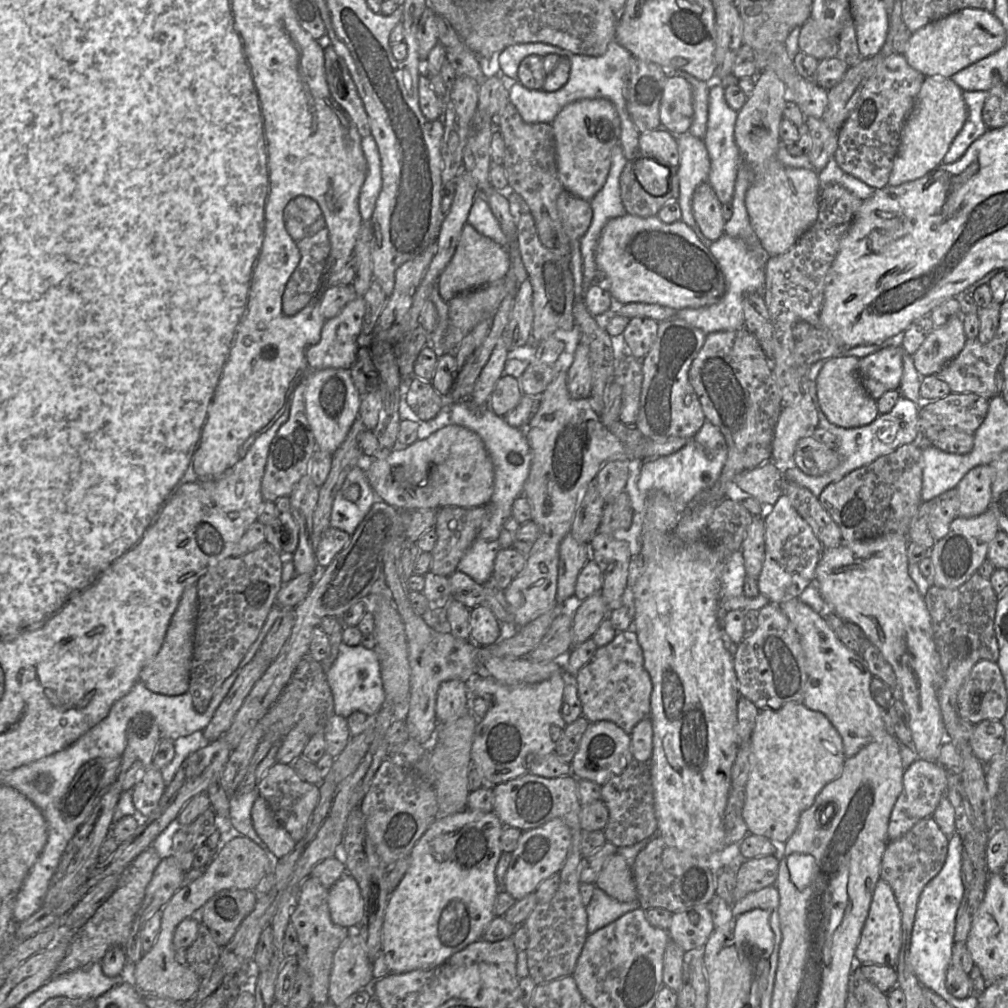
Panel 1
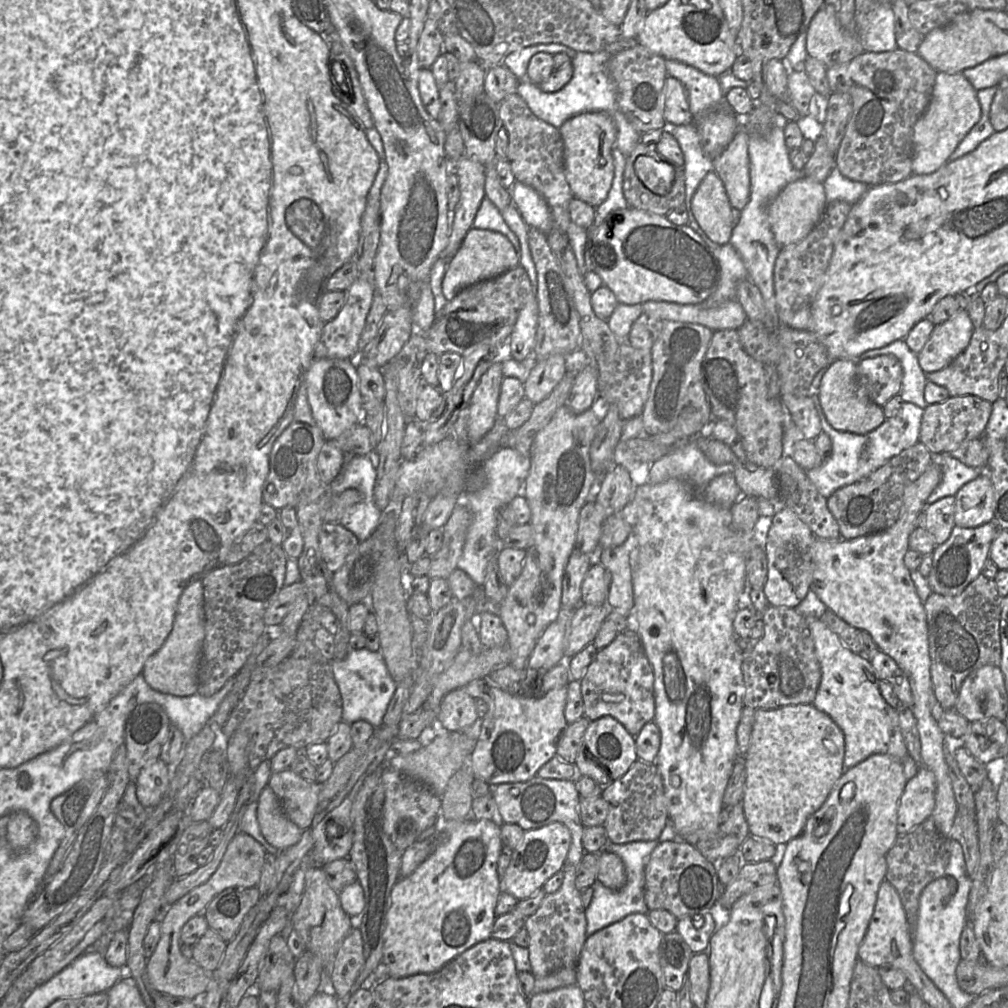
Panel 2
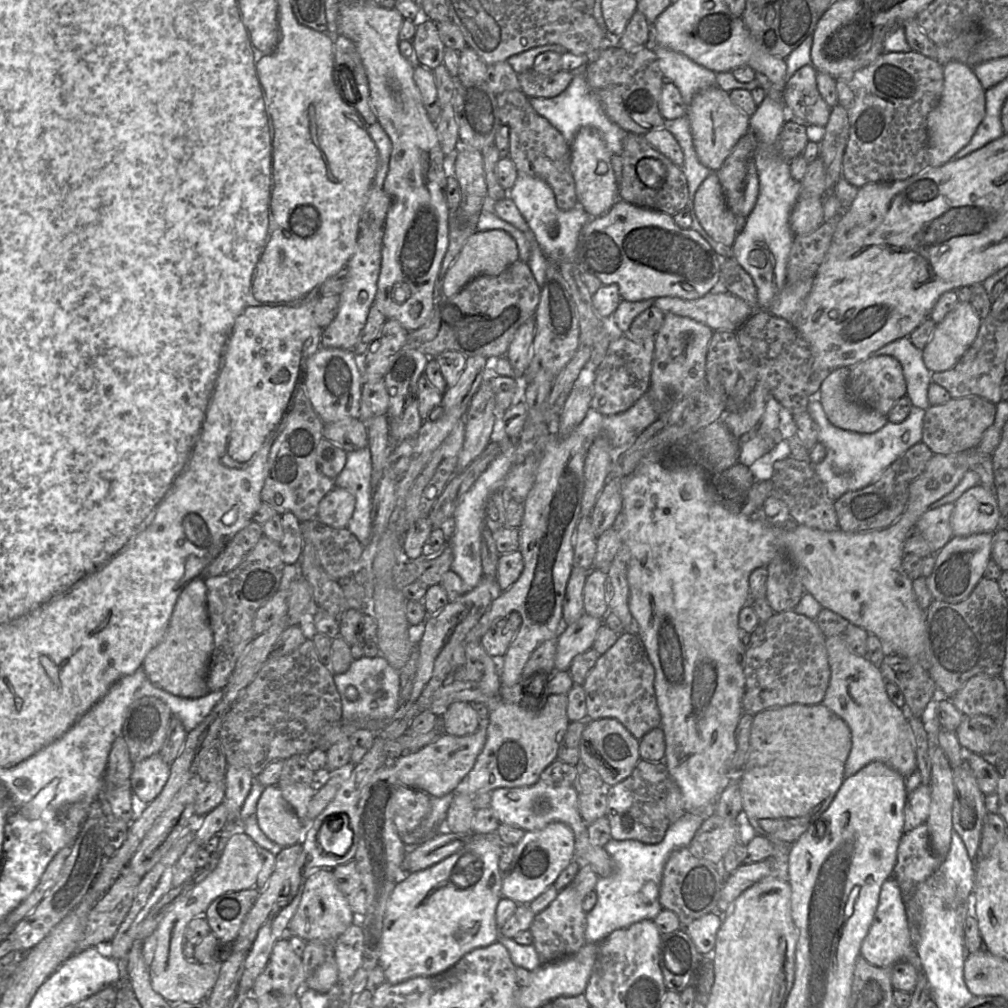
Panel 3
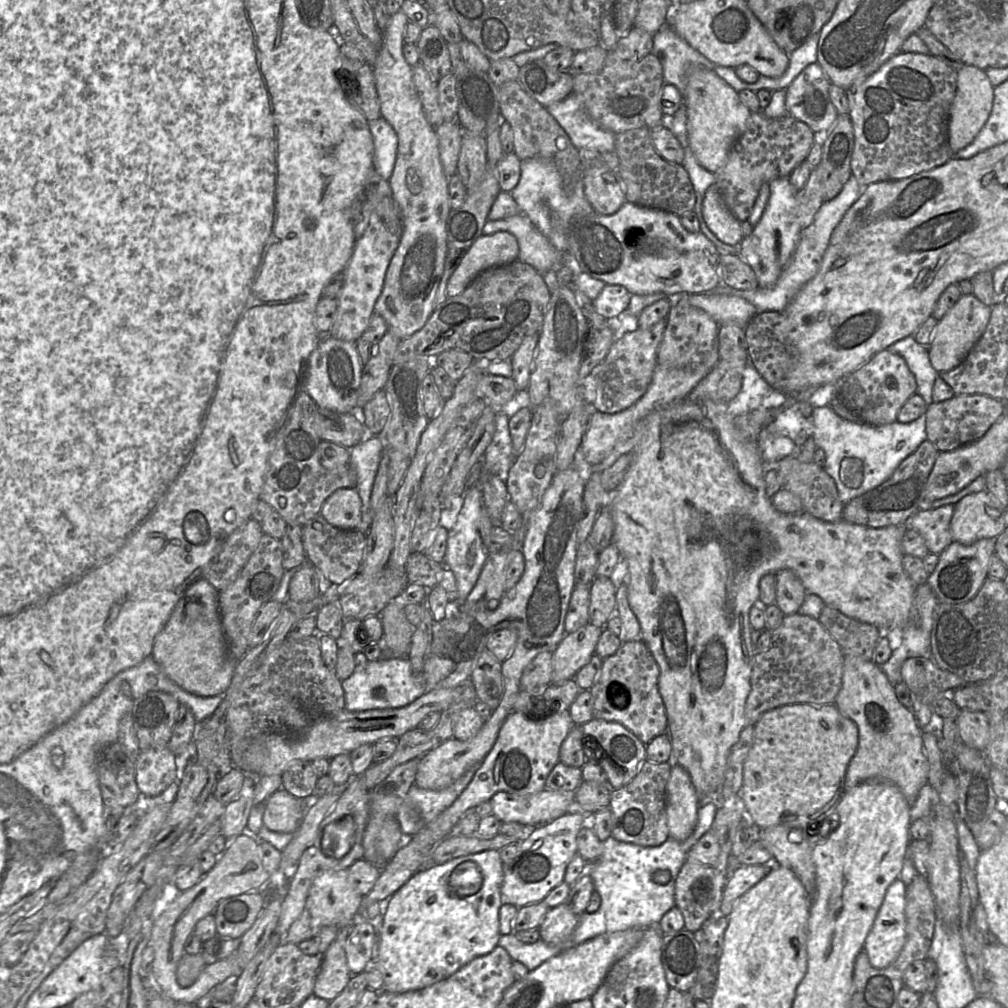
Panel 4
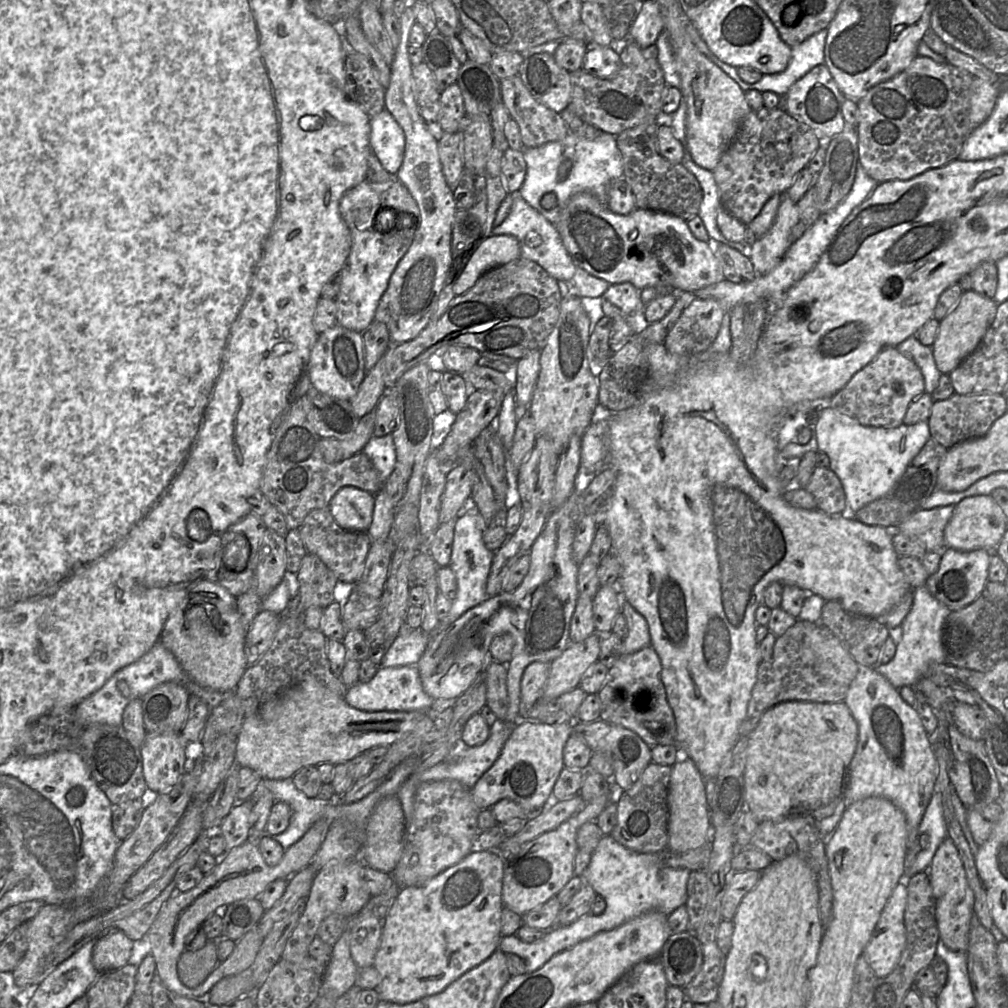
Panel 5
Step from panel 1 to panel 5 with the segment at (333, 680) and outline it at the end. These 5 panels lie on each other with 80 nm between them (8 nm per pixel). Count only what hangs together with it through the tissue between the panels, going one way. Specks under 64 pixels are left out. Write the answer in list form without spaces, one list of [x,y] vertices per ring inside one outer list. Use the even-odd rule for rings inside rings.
[[[417,665],[387,668],[379,666],[369,682],[357,682],[349,687],[345,700],[351,707],[366,712],[427,710],[434,702],[422,686]]]

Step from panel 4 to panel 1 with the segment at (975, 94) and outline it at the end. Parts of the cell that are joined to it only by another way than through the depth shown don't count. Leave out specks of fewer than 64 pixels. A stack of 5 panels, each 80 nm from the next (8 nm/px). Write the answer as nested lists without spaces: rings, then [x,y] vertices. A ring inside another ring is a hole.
[[[926,77],[900,135],[888,185],[916,180],[938,167],[967,119],[963,90],[950,77]]]

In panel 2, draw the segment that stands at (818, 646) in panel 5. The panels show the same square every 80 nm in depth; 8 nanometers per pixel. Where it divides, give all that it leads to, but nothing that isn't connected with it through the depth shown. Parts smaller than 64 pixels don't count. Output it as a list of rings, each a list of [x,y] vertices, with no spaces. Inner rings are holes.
[[[768,606],[760,614],[764,634],[742,650],[745,683],[744,706],[774,709],[787,705],[812,704],[821,682],[821,668],[806,618],[794,608]]]

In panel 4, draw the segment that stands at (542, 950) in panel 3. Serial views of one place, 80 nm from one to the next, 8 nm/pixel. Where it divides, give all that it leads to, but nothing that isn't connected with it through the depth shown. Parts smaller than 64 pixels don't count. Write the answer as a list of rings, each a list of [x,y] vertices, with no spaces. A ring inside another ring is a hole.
[[[567,903],[552,907],[538,928],[540,939],[552,945],[567,942],[579,922],[579,916],[573,913]]]

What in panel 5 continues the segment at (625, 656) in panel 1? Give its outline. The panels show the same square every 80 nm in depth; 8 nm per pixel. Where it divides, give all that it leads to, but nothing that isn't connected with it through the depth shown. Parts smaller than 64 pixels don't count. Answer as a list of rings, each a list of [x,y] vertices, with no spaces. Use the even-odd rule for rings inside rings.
[[[651,645],[632,654],[623,654],[609,668],[608,678],[597,693],[602,704],[600,719],[632,730],[651,748],[657,745],[676,744],[677,737],[675,717],[661,681],[661,670],[662,665],[659,656]]]

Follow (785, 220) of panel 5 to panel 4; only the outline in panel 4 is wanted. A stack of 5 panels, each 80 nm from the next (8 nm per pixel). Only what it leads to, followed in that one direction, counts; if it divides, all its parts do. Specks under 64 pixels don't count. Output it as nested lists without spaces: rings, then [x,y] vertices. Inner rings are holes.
[[[777,178],[769,184],[770,196],[759,222],[750,236],[740,242],[739,256],[753,269],[758,287],[773,285],[790,261],[800,239],[796,192],[789,178]]]

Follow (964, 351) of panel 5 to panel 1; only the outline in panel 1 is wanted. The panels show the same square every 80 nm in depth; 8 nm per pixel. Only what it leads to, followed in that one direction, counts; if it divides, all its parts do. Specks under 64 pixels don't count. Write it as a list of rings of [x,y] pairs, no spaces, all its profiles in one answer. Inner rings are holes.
[[[956,317],[945,326],[934,327],[912,355],[916,370],[922,376],[937,374],[961,352],[966,341],[962,317]]]

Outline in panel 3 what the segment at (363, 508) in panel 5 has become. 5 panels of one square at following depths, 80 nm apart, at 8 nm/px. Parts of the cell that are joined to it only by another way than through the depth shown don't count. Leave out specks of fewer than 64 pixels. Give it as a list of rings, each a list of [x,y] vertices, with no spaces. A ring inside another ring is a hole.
[[[334,488],[320,502],[317,518],[333,528],[347,528],[356,498],[346,489]]]

